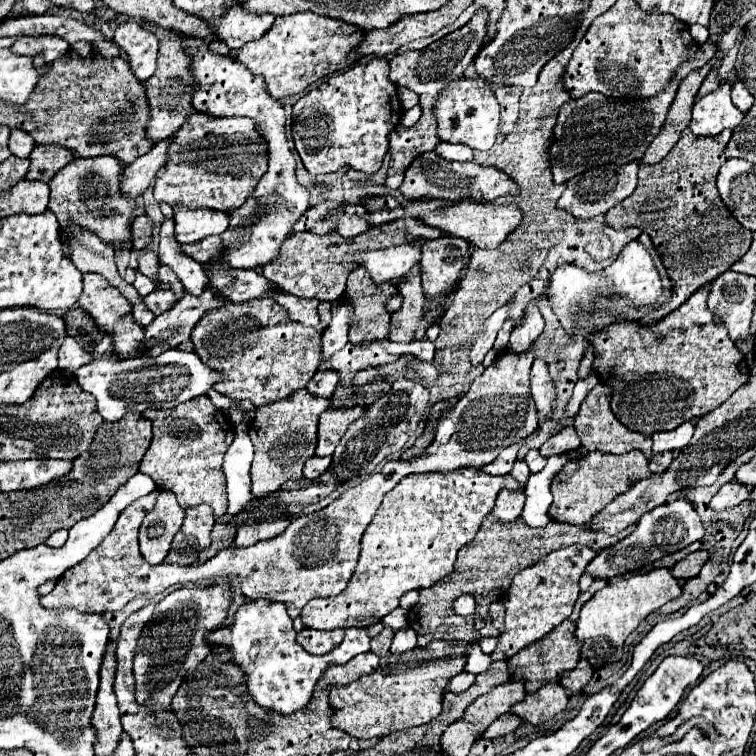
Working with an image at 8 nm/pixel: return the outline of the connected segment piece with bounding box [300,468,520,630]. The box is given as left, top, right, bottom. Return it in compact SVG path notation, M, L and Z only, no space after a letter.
M460 468L448 474L432 472L432 474L420 474L420 476L406 476L392 492L388 492L388 496L384 496L374 520L366 528L362 536L362 552L358 560L358 568L350 578L348 586L336 598L308 602L300 614L304 626L314 630L336 630L336 628L352 628L352 626L368 628L380 622L392 610L396 610L402 594L406 594L408 590L430 588L432 584L446 578L454 568L458 550L476 536L482 520L486 518L486 514L492 512L494 500L500 488L504 486L512 490L520 488L508 474L488 476L476 468Z

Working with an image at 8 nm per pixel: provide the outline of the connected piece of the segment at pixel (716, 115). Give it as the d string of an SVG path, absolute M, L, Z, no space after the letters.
M724 82L694 104L690 130L696 136L716 136L724 128L736 128L742 116L744 114L730 100L730 84Z

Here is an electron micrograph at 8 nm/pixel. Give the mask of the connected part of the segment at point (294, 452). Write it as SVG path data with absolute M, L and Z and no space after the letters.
M298 390L288 400L278 400L276 404L268 404L264 408L256 410L256 416L248 428L248 434L254 442L256 454L252 462L252 492L256 498L264 498L272 492L276 492L284 482L302 478L302 468L308 458L314 456L316 450L316 430L318 430L318 418L328 408L328 400L320 400L320 396L308 396L306 390Z

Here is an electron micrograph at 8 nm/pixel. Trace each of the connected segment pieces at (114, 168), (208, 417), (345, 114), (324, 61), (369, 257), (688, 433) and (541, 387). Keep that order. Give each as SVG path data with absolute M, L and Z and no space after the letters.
M110 156L96 158L74 158L72 164L64 166L54 180L50 182L50 204L48 208L56 212L58 224L64 226L68 222L80 224L100 236L100 240L108 240L112 244L128 242L128 224L132 222L132 208L136 200L128 200L120 194L118 178L122 176L124 166Z
M196 396L196 400L188 400L176 408L144 410L142 414L152 422L154 438L142 458L140 472L150 476L160 490L176 492L182 508L210 504L216 518L224 516L228 500L222 462L226 448L234 440L234 426L224 420L224 412L218 410L208 396Z
M382 58L364 64L354 64L348 70L334 74L328 82L304 94L294 104L292 136L296 150L312 176L330 174L342 166L350 166L364 174L374 174L382 168L388 152L388 134L402 120L402 104L396 84L388 78L390 66Z
M300 12L290 16L278 16L268 34L264 34L256 42L244 44L238 50L236 60L246 64L250 72L264 76L268 92L274 98L284 98L304 92L312 82L320 80L322 76L334 74L348 64L360 60L360 56L356 56L356 48L362 44L362 38L364 30L354 24L340 22L336 18L332 18L330 22L328 16Z
M402 244L384 250L358 252L356 260L374 278L374 284L396 284L420 260L420 244Z
M684 422L680 428L672 432L658 432L654 434L654 452L666 452L666 450L682 450L690 444L690 438L694 434L694 426L690 422Z
M536 360L532 364L532 396L536 400L538 406L538 418L540 422L544 422L550 414L552 414L552 404L556 400L556 390L554 390L554 382L548 374L548 366L542 360Z

